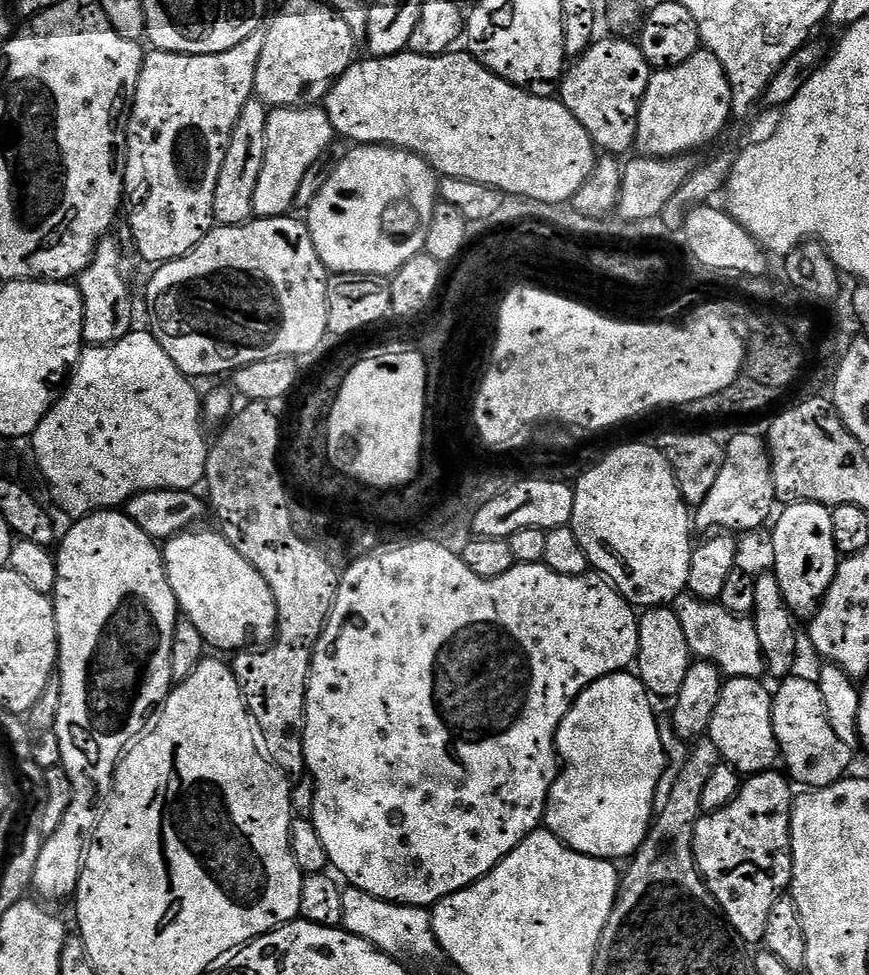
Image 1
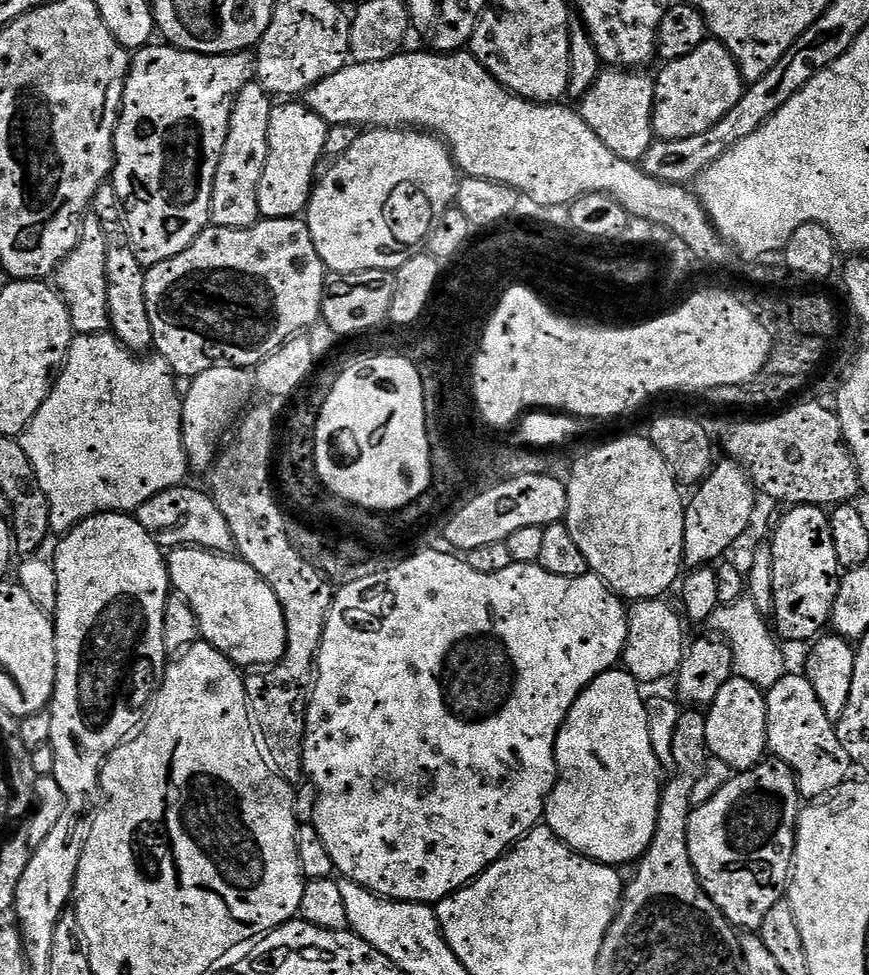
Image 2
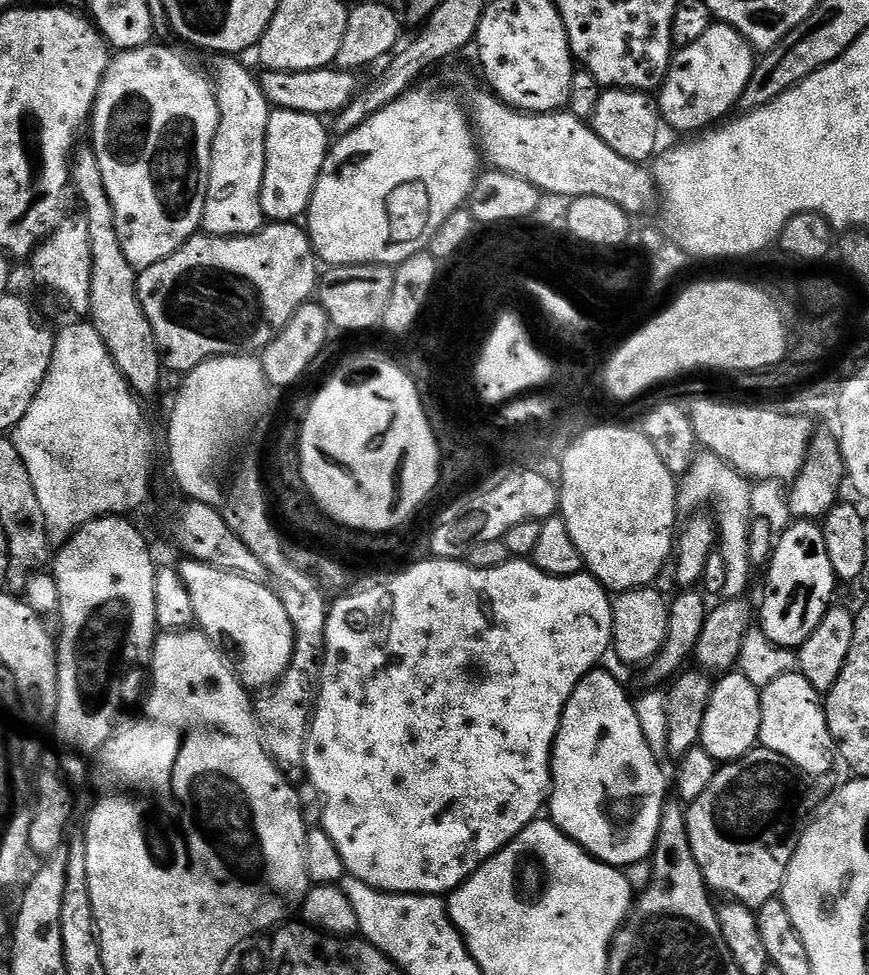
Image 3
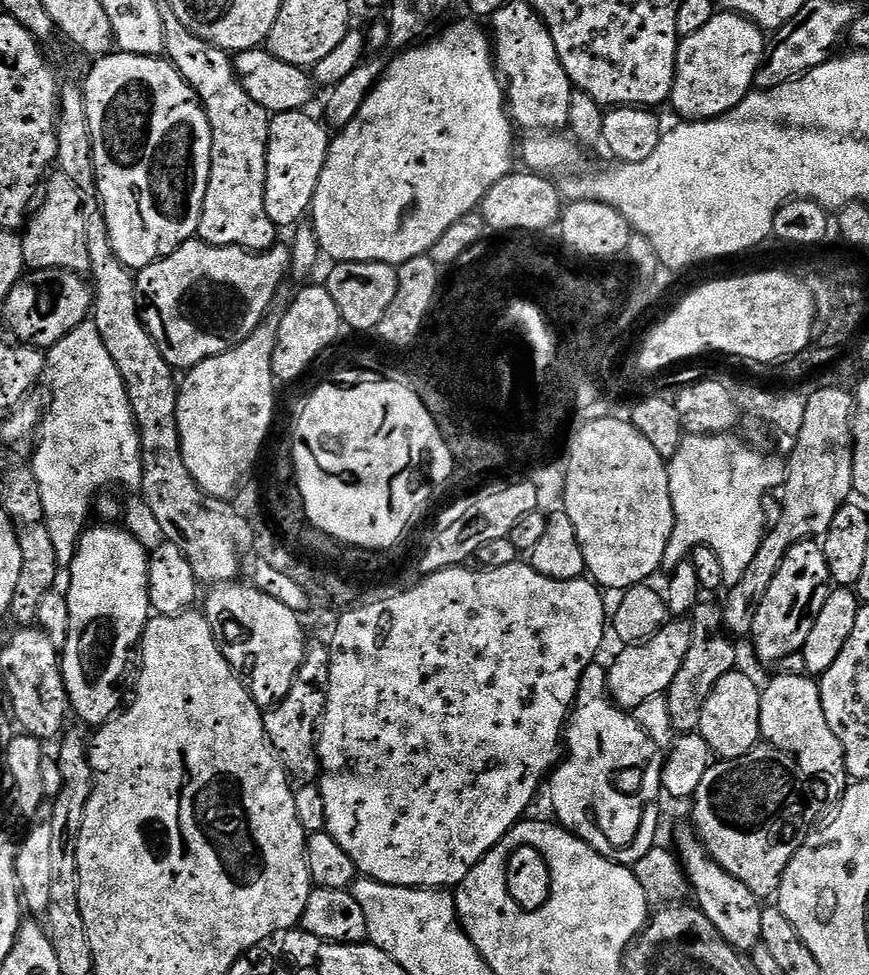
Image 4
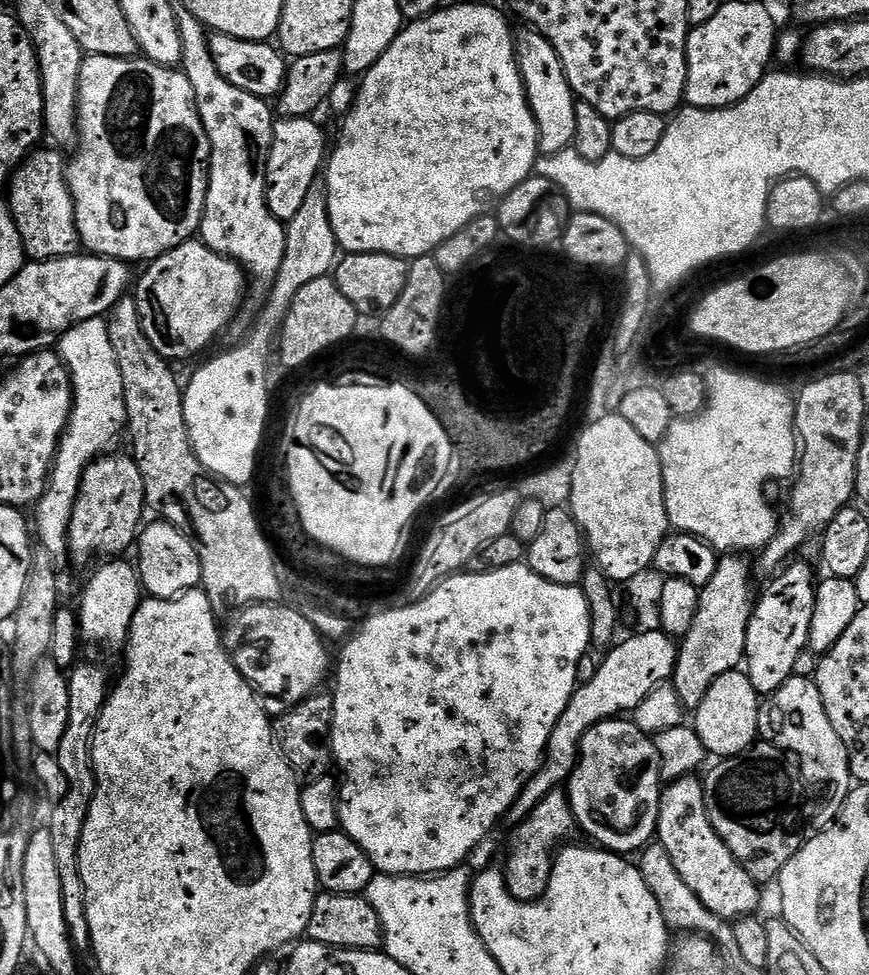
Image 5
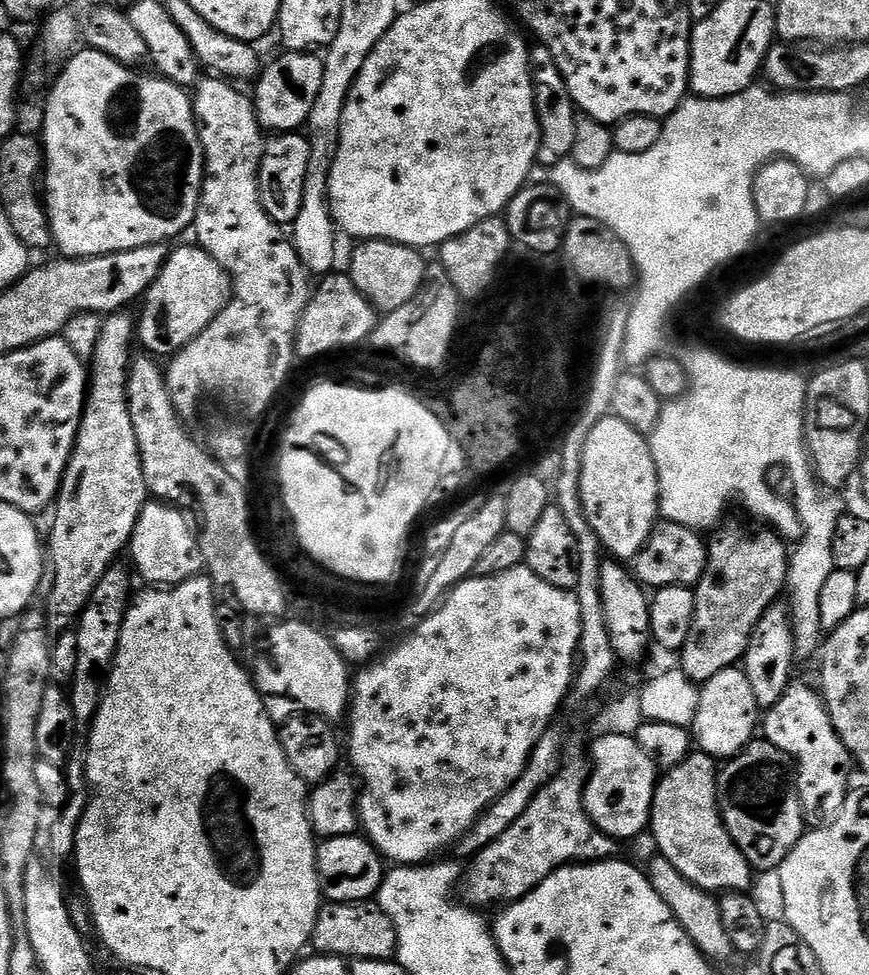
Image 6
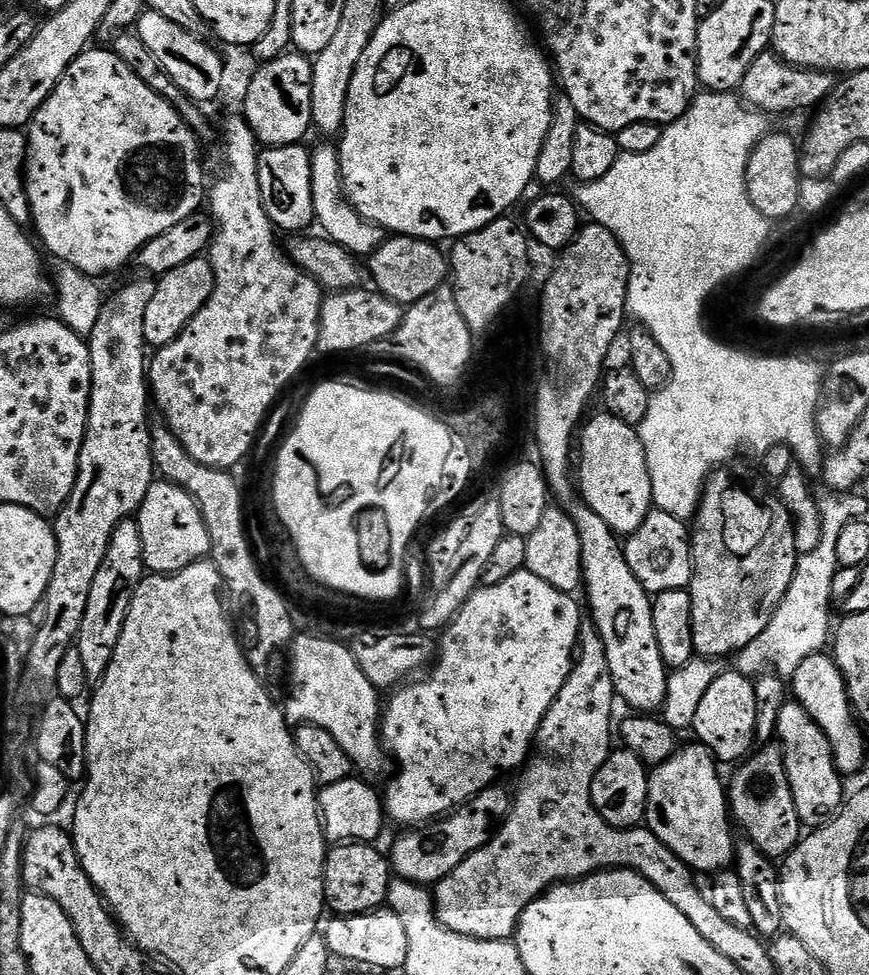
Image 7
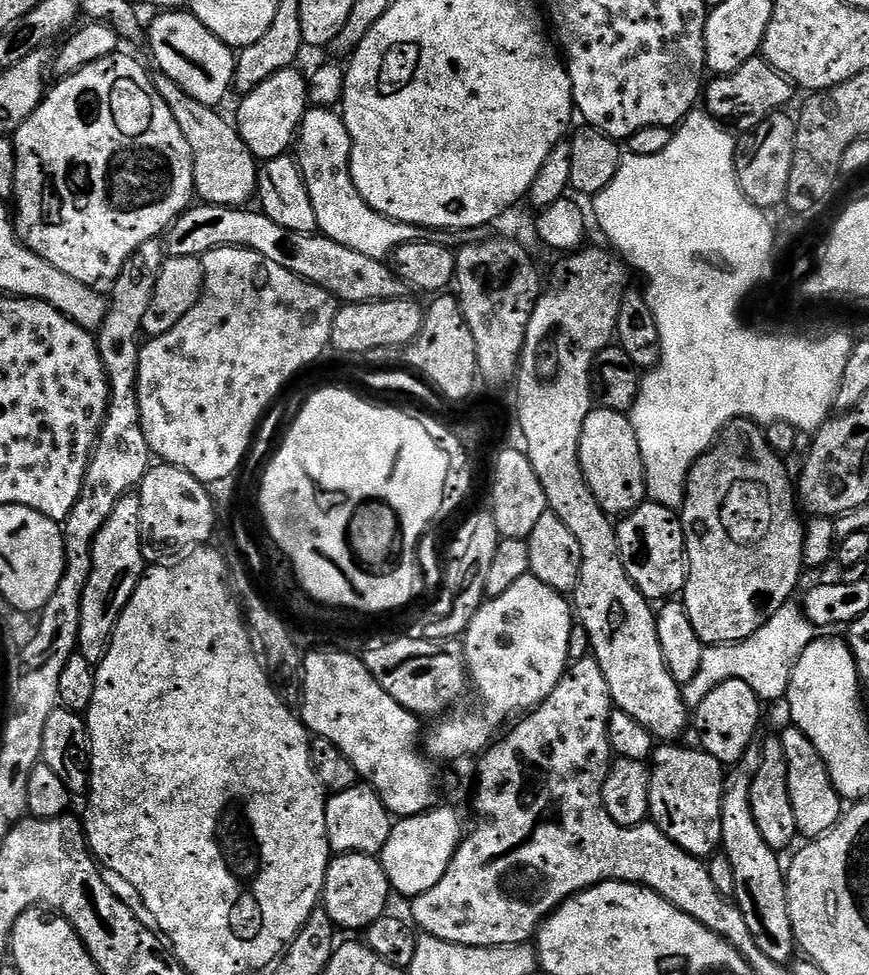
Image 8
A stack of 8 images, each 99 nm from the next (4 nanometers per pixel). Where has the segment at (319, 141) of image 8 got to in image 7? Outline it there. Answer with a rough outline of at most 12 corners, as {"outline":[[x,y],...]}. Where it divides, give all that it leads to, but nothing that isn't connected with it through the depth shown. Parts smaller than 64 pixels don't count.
{"outline":[[312,152],[312,215],[327,239],[367,258],[384,229],[344,193],[340,153]]}

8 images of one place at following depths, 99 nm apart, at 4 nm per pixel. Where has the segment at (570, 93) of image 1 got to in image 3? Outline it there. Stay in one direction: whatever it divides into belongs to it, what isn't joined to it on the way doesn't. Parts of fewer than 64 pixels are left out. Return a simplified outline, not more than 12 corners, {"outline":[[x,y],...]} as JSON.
{"outline":[[601,91],[590,127],[635,164],[657,155],[655,95]]}

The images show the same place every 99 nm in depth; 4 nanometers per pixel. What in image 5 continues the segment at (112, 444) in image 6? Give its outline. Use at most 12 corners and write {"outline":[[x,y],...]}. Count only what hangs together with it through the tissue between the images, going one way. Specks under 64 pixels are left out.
{"outline":[[131,455],[96,457],[69,514],[71,563],[137,543],[144,479]]}

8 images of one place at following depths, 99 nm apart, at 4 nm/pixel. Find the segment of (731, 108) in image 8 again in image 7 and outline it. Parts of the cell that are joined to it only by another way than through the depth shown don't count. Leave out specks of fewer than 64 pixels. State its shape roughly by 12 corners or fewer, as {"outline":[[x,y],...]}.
{"outline":[[758,54],[738,92],[775,118],[819,108],[833,73]]}

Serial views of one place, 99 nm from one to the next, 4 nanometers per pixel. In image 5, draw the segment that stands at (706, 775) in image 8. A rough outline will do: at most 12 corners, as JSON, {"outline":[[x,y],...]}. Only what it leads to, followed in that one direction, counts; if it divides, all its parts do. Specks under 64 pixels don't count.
{"outline":[[691,775],[661,791],[656,836],[703,906],[735,922],[761,885]]}

